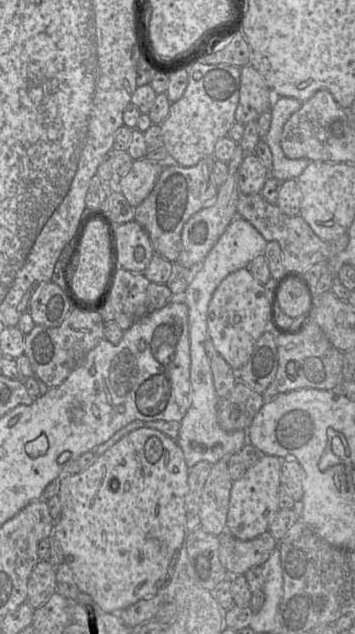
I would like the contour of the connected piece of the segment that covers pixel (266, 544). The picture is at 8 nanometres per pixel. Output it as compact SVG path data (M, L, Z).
M266 531L250 540L240 540L229 533L220 537L220 560L230 575L245 574L247 570L256 566L262 566L277 546L277 540L269 531Z

